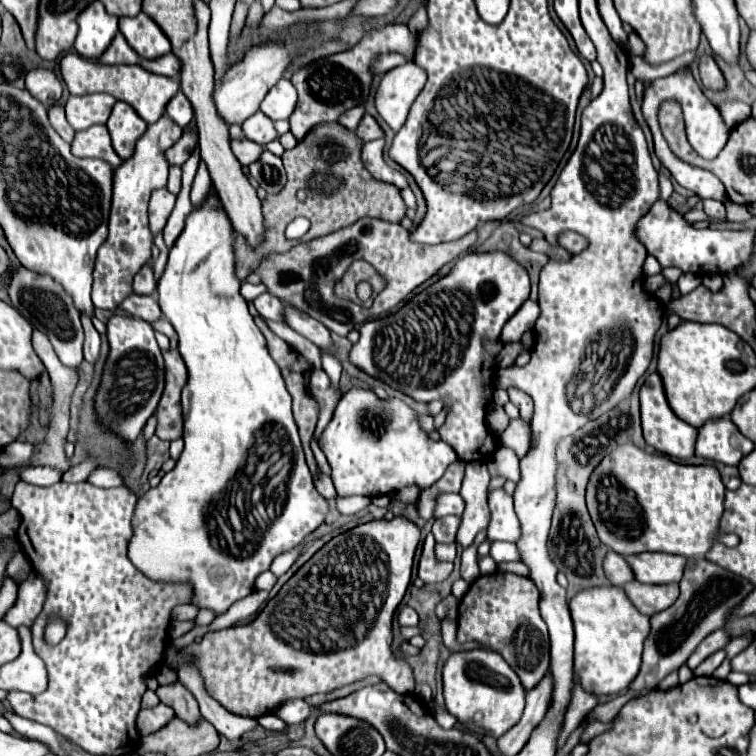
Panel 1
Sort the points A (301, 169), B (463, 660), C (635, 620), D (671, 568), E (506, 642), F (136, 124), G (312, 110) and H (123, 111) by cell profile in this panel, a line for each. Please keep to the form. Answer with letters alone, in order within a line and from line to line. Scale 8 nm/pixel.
A
B
C
D
E
F H
G

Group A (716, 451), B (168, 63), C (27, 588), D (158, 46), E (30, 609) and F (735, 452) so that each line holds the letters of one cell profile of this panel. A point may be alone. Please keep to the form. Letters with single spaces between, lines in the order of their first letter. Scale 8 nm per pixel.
A F
B
C E
D

